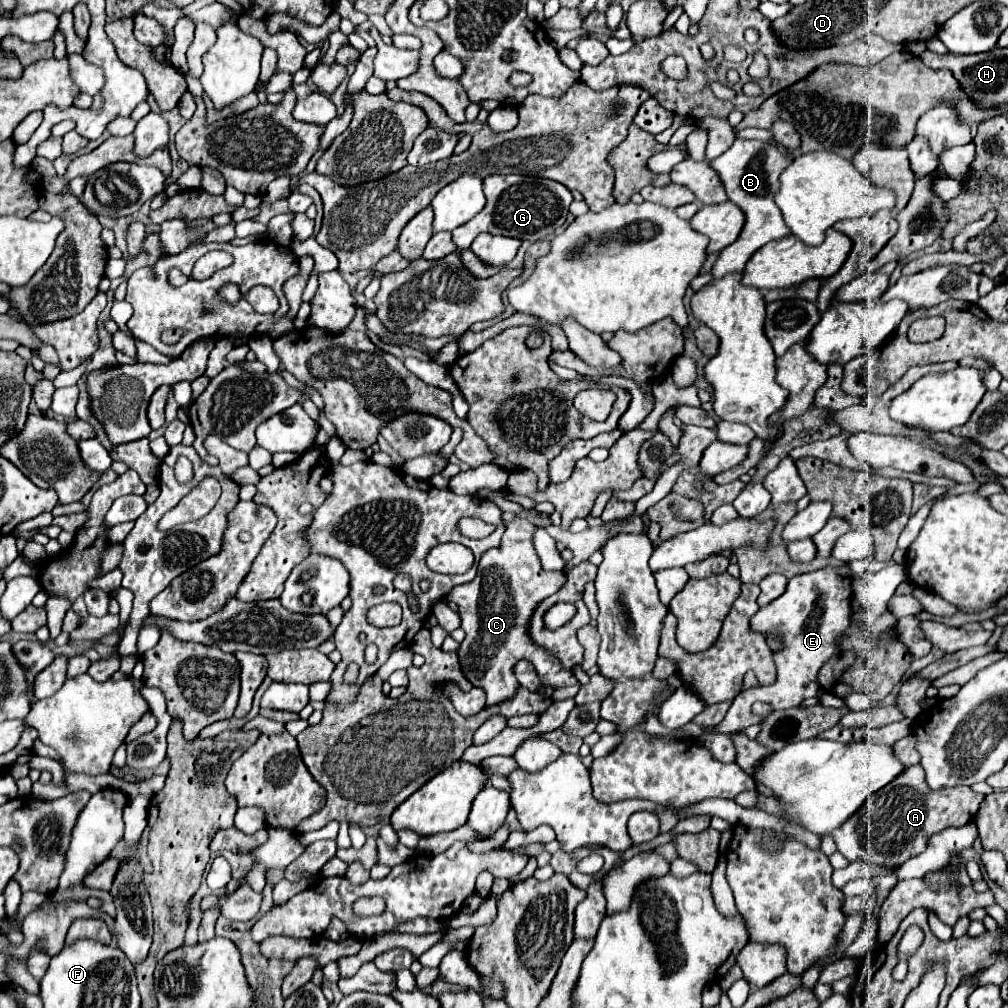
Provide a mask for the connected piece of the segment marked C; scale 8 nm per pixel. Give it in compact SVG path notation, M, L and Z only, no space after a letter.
M526 518L506 522L506 534L502 536L500 546L482 554L476 578L468 584L452 588L448 594L448 598L454 598L454 604L458 606L462 630L466 632L460 646L462 670L474 686L480 686L486 692L486 706L508 702L514 696L519 683L513 667L520 658L534 664L544 686L560 688L580 684L574 672L562 670L562 666L554 662L554 656L540 646L534 646L530 638L526 638L526 618L530 618L530 610L534 610L542 598L554 594L566 580L564 572L542 570L540 558L532 546L534 528L536 526Z

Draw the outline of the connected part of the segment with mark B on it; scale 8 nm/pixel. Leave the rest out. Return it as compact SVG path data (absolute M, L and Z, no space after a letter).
M738 138L722 156L718 156L710 162L712 170L716 170L716 174L720 176L722 184L724 184L728 200L734 202L746 216L746 224L744 224L738 240L734 244L730 244L728 248L724 248L712 266L714 282L724 278L726 274L742 272L746 262L758 248L790 234L790 228L784 226L782 212L774 202L774 194L778 190L778 176L788 164L790 164L790 160L784 158L774 146L764 144L760 140L744 140L744 138Z

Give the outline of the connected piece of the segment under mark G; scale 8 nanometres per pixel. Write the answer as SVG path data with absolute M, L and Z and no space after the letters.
M486 176L484 178L484 196L486 206L482 212L478 212L466 226L460 226L452 232L452 240L460 250L470 248L472 240L482 234L500 234L510 238L522 238L522 240L544 240L554 234L556 228L560 228L566 222L568 206L572 202L570 190L554 180L548 178L532 178L532 176Z

